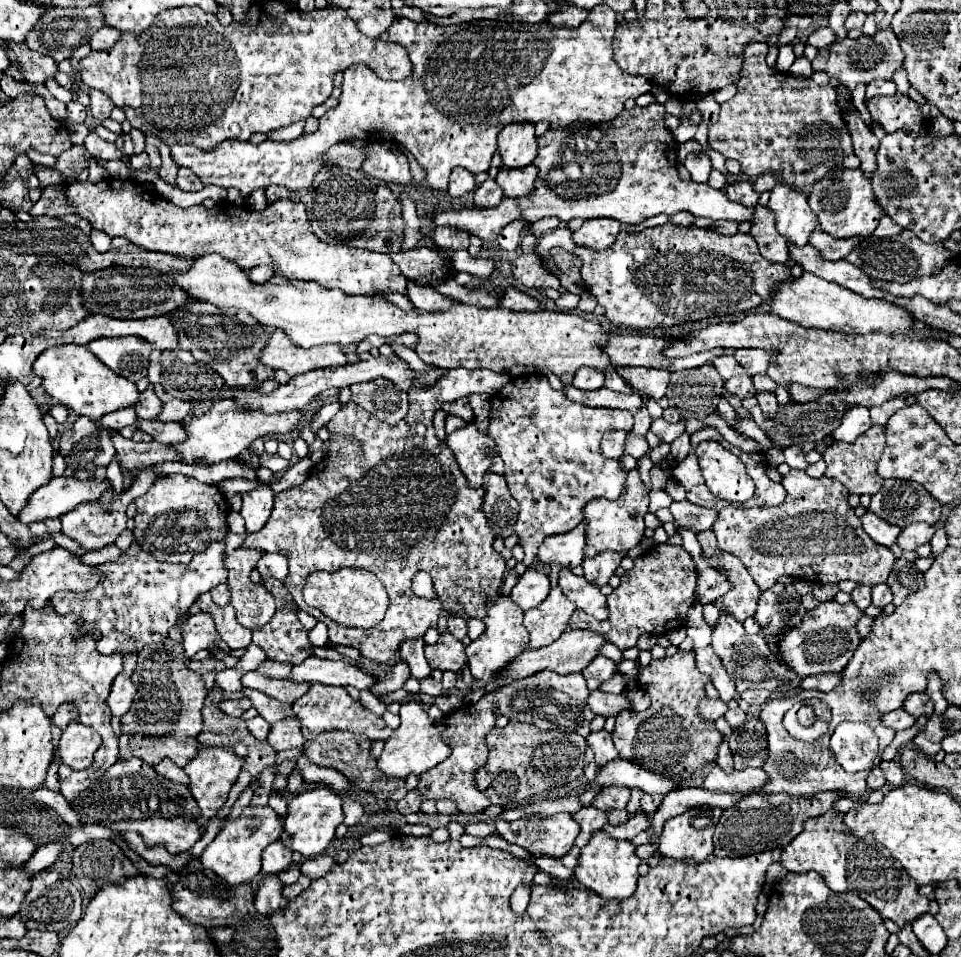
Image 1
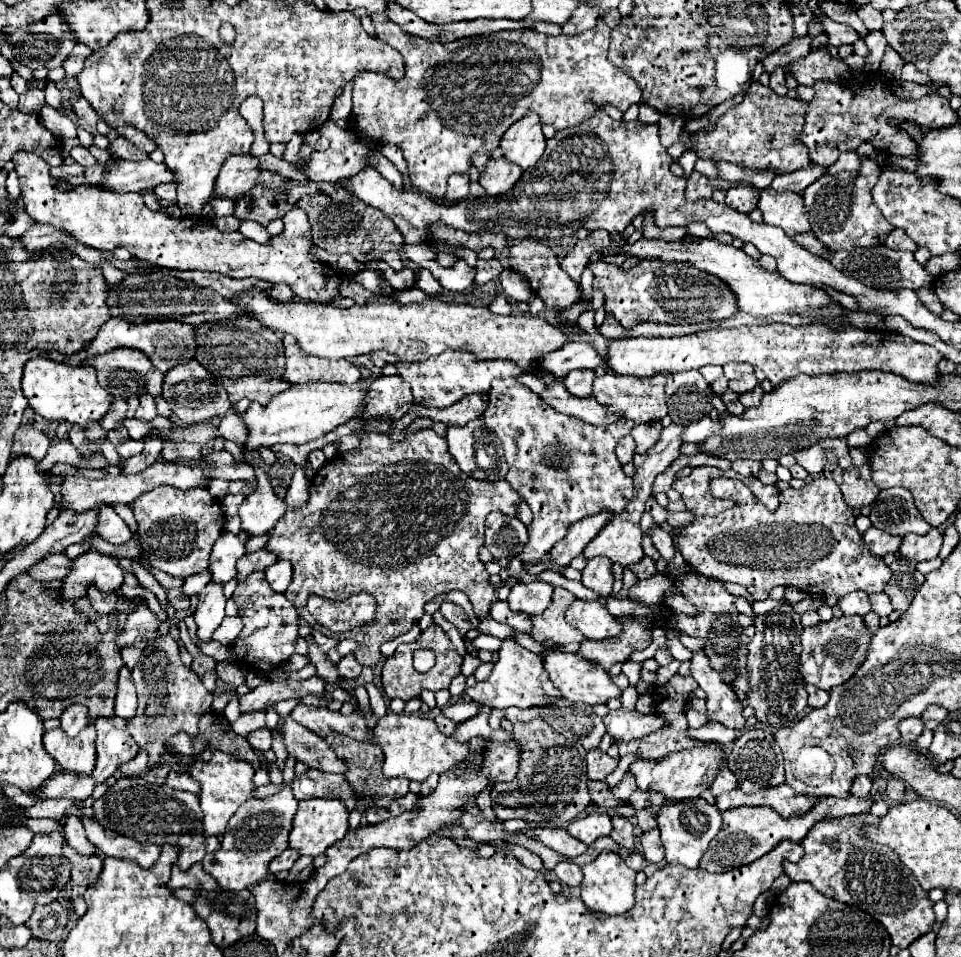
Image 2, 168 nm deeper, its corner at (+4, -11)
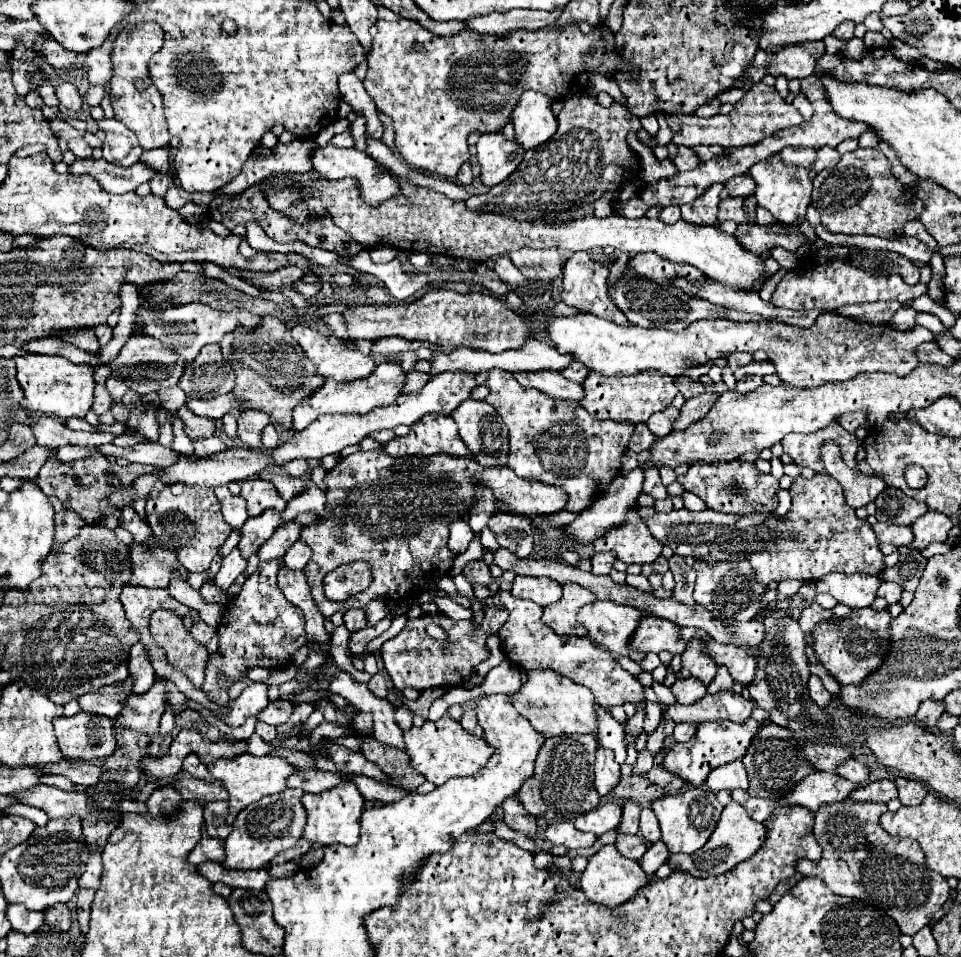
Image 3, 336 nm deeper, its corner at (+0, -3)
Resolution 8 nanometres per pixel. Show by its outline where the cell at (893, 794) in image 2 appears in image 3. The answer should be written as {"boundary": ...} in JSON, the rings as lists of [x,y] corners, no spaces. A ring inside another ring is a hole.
{"boundary":[[[895,778],[895,786],[897,786],[897,790],[899,790],[899,800],[901,800],[901,804],[907,804],[907,806],[921,804],[921,800],[923,800],[925,794],[927,794],[927,790],[923,788],[921,782],[909,780],[909,778]]]}

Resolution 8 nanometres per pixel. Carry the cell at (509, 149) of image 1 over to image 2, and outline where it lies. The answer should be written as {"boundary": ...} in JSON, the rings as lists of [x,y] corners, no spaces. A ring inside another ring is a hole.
{"boundary":[[[527,112],[521,120],[517,120],[503,134],[501,148],[503,156],[513,164],[519,164],[523,170],[535,166],[545,150],[545,136],[539,116],[535,112]]]}

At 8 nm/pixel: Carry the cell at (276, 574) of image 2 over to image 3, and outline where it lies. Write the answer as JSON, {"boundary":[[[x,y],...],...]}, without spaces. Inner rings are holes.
{"boundary":[[[297,540],[297,542],[287,550],[287,554],[283,556],[283,566],[285,566],[287,570],[303,570],[305,564],[309,562],[309,558],[311,558],[311,552],[309,552],[307,544],[303,544],[301,540]]]}

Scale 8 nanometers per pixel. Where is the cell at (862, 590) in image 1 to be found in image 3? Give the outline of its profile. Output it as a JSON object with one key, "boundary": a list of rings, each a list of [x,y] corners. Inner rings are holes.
{"boundary":[[[829,574],[817,580],[817,592],[827,592],[839,604],[845,604],[849,608],[863,608],[877,598],[879,584],[881,580],[877,576]]]}

